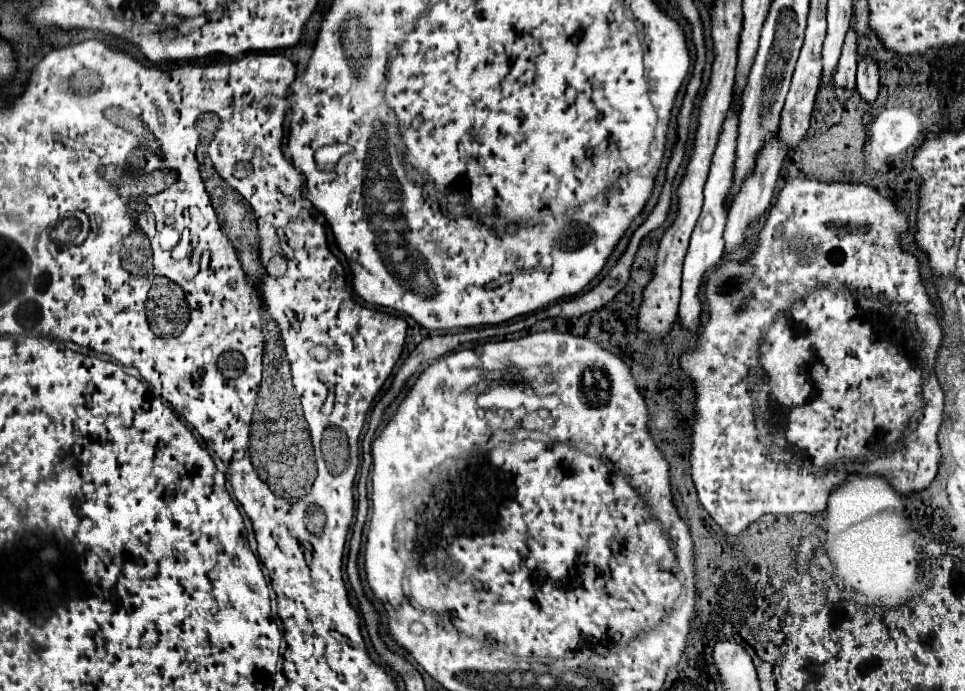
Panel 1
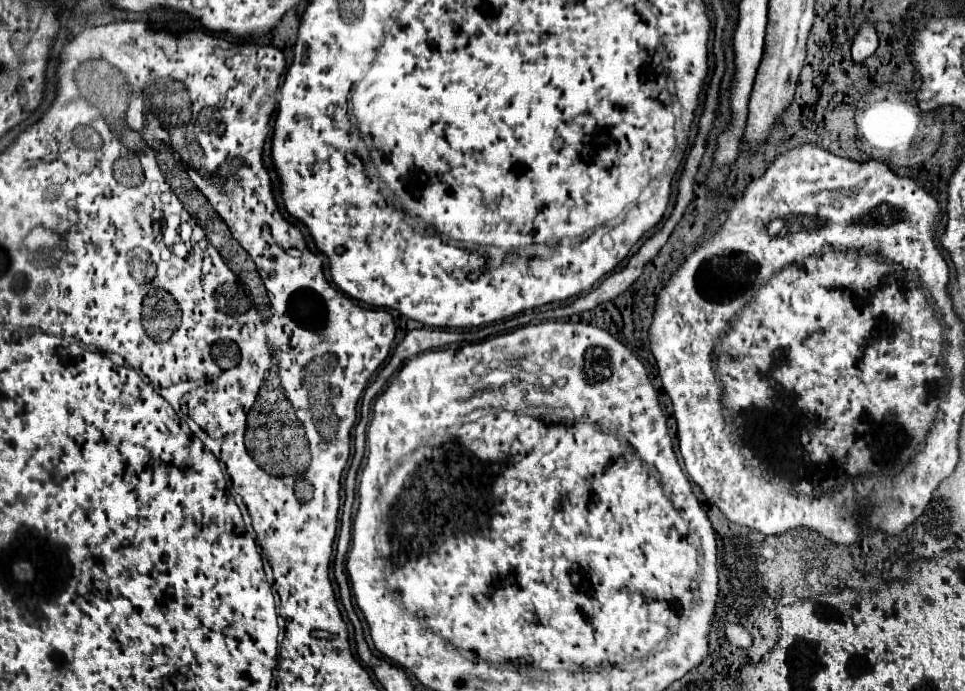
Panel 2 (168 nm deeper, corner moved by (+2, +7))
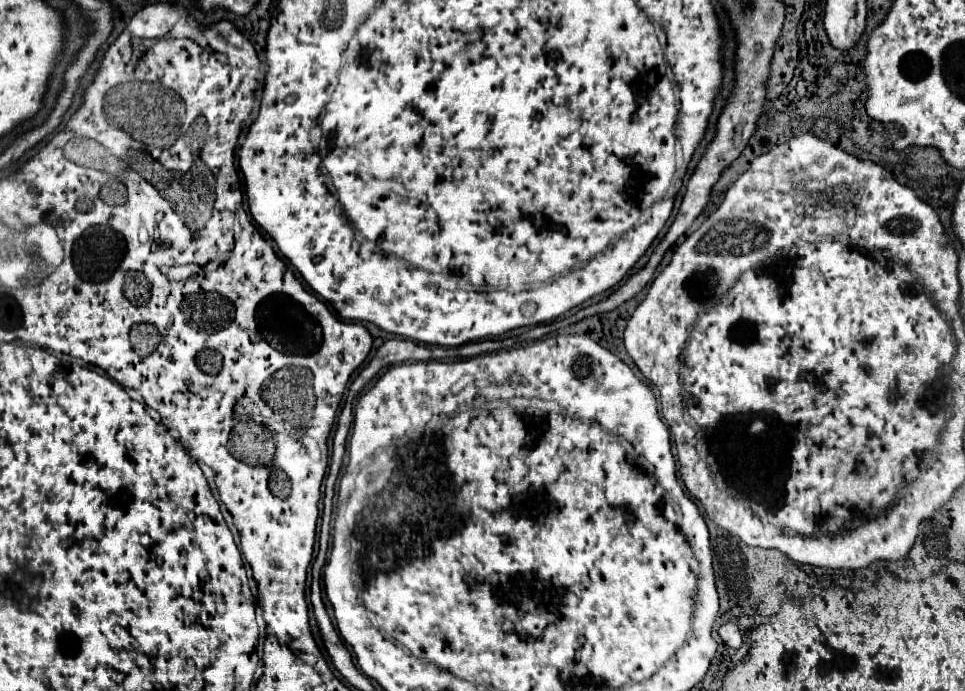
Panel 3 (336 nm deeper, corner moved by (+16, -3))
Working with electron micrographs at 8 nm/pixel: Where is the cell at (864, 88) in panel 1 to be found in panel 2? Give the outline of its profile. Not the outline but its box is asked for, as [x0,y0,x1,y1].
[852,25,878,63]

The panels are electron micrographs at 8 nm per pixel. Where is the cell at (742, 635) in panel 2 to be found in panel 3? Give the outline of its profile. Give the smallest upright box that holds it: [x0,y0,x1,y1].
[718,623,742,649]

